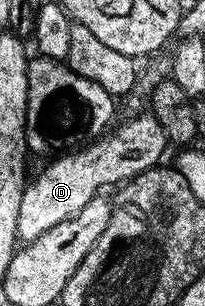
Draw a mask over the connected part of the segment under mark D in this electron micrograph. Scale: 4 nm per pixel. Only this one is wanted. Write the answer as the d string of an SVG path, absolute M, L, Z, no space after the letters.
M145 113L125 122L117 132L109 137L104 136L90 142L88 145L78 148L75 154L63 155L51 162L39 175L35 182L28 184L21 195L21 211L17 215L18 240L26 243L45 235L49 227L57 227L65 219L77 215L89 203L89 199L100 196L102 185L115 185L125 183L138 174L149 169L156 168L162 161L161 157L169 147L169 140L166 137L161 123L157 121L152 113Z

